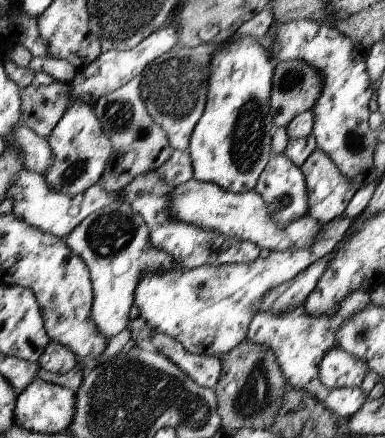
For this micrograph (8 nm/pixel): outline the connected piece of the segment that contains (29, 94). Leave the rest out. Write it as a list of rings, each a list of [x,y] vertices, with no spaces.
[[[56,81],[39,86],[32,83],[21,90],[21,99],[24,105],[22,123],[47,139],[69,107],[70,85]]]

